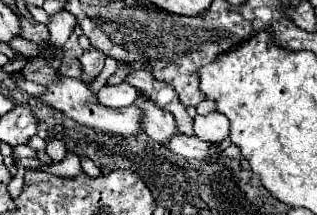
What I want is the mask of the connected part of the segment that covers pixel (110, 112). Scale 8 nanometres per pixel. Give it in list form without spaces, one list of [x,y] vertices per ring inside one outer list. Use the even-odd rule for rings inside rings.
[[[62,76],[60,84],[56,86],[46,86],[48,88],[48,94],[38,98],[40,102],[56,108],[56,110],[62,110],[66,116],[74,118],[76,122],[84,124],[84,126],[90,126],[90,128],[96,128],[96,130],[102,130],[102,132],[110,132],[110,134],[118,134],[118,136],[136,136],[142,132],[142,120],[144,120],[144,112],[138,108],[138,106],[128,106],[128,108],[106,108],[102,104],[98,104],[98,100],[88,92],[86,84],[76,80],[76,78],[66,78]]]

